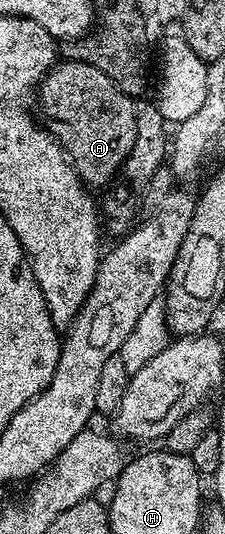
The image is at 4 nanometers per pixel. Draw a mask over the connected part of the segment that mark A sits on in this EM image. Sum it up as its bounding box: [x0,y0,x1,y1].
[35,58,137,188]

